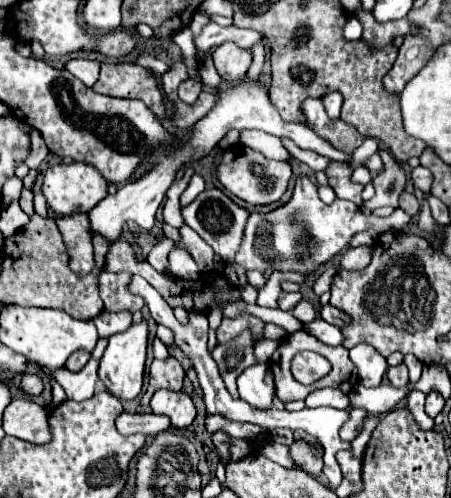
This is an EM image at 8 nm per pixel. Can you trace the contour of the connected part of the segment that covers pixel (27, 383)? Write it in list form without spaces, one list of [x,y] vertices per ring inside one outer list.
[[[23,374],[23,380],[21,380],[21,390],[29,396],[39,396],[43,392],[43,382],[39,376],[35,374]]]

